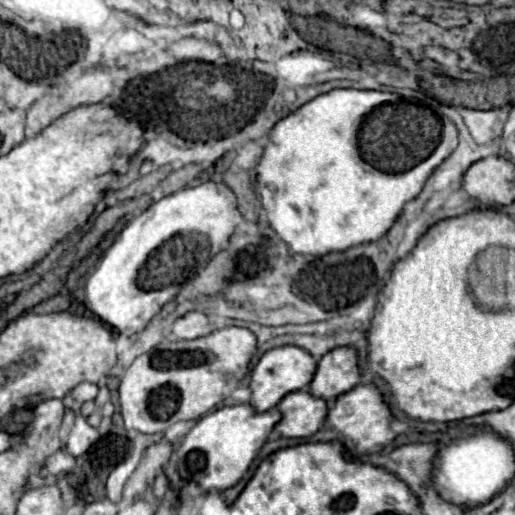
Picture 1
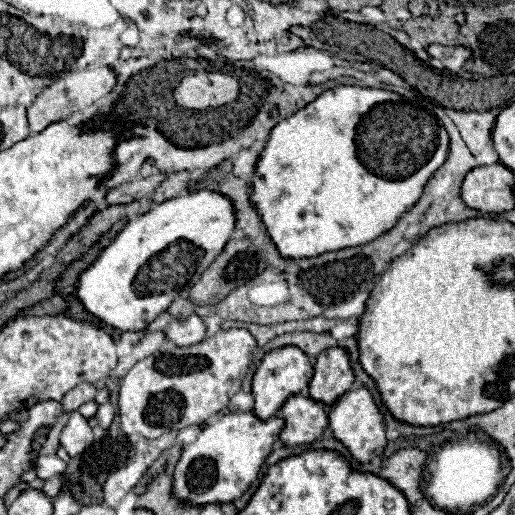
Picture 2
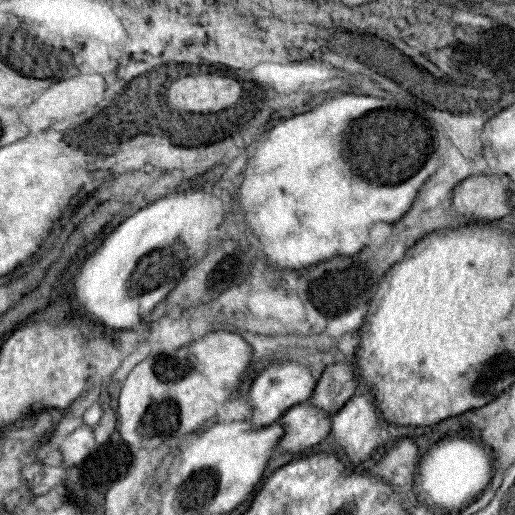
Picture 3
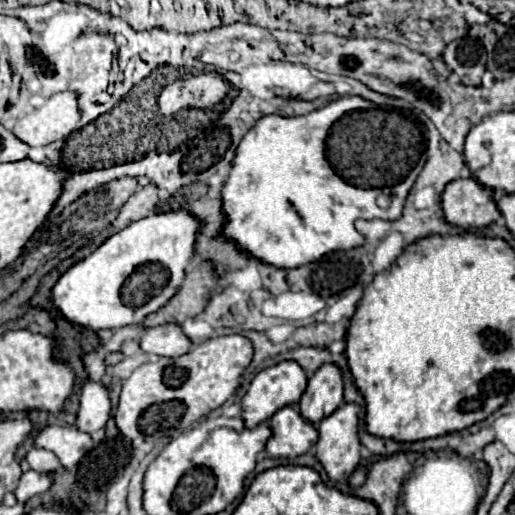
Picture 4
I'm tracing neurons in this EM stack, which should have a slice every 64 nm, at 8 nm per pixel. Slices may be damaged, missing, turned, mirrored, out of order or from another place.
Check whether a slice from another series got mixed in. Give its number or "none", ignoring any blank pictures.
none

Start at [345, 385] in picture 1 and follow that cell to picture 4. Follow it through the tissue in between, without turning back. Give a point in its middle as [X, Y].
[326, 392]

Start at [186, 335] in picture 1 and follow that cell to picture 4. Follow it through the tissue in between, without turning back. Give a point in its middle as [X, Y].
[168, 340]

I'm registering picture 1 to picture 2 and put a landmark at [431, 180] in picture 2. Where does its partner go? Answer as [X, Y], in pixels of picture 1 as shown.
[429, 176]

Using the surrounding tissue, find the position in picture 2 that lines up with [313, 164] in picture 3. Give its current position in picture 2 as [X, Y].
[319, 164]

